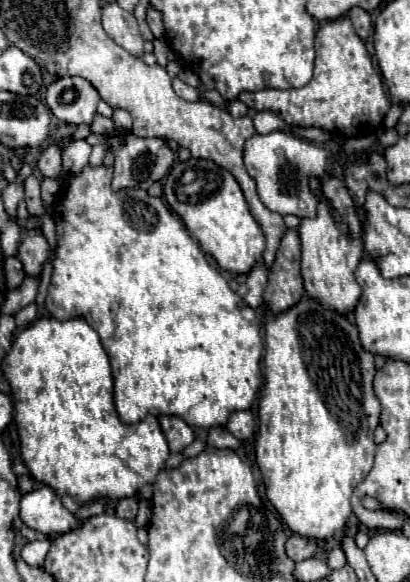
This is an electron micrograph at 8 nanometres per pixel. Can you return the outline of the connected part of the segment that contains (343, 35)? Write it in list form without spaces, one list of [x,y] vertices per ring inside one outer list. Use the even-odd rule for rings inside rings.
[[[348,16],[324,22],[316,32],[316,62],[312,80],[298,90],[264,88],[256,92],[242,92],[238,96],[252,110],[270,110],[282,116],[288,124],[300,128],[320,128],[334,136],[356,138],[374,134],[392,106],[380,74],[374,70],[372,58],[354,32]]]

